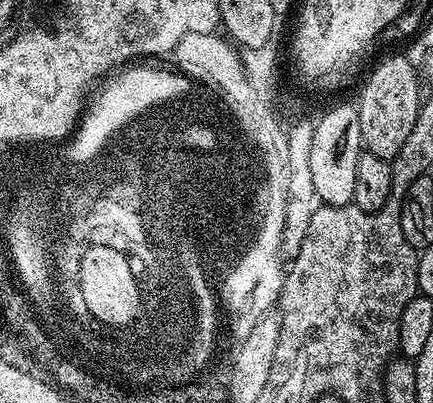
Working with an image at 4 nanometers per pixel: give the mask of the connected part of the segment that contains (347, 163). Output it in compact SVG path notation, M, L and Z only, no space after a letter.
M354 105L335 106L318 116L310 149L310 175L318 201L324 206L349 206L355 201L353 188L357 184L357 160L361 153L361 124Z

